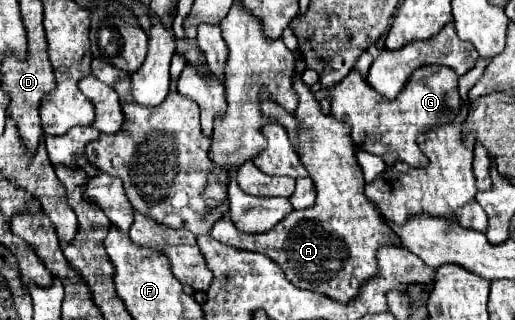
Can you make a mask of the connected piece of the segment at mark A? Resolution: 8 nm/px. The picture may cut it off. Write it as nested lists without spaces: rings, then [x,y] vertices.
[[[295,76],[293,88],[299,94],[295,116],[301,124],[299,142],[295,148],[299,150],[299,158],[315,182],[315,204],[307,210],[293,210],[275,228],[263,234],[241,232],[229,216],[223,216],[223,220],[213,226],[211,236],[223,244],[269,256],[283,268],[287,280],[297,288],[313,290],[335,302],[349,304],[355,296],[359,296],[363,284],[377,274],[379,248],[399,246],[401,240],[393,236],[389,224],[383,224],[383,218],[375,206],[365,198],[365,180],[357,168],[349,126],[337,122],[333,116],[325,116],[313,92],[301,78]]]

